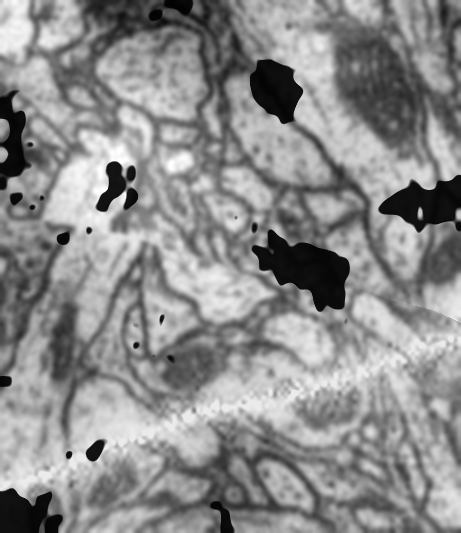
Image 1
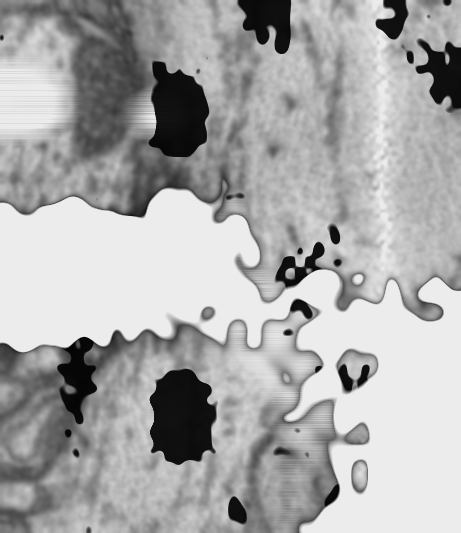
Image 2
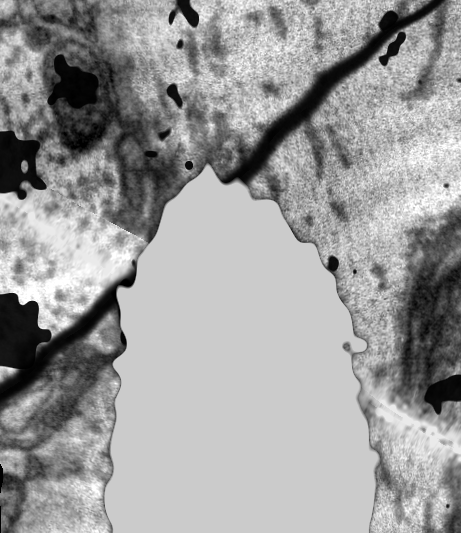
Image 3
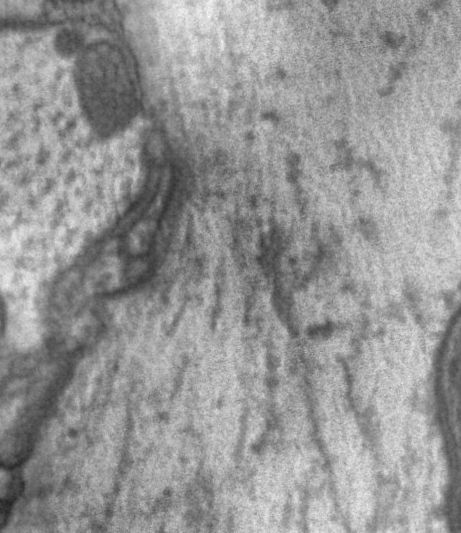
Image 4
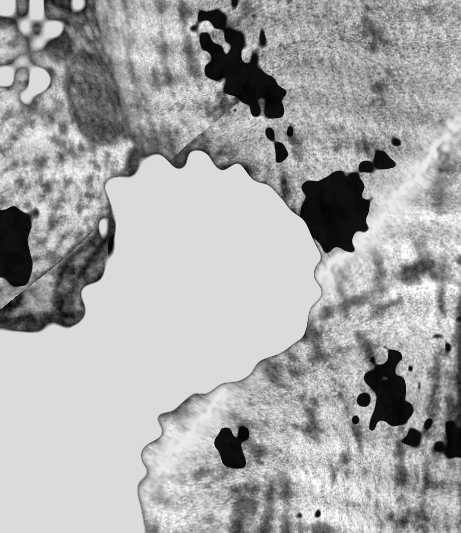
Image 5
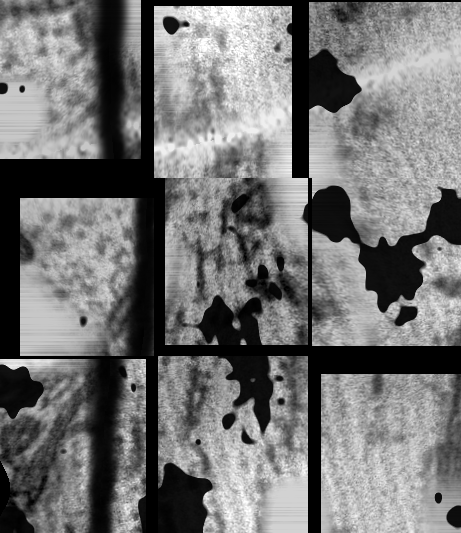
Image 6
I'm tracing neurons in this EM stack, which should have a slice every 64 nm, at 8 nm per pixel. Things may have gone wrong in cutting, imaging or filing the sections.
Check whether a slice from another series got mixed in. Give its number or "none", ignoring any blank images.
1

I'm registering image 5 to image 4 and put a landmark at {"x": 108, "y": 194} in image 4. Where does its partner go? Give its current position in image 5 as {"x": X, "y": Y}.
{"x": 96, "y": 203}

